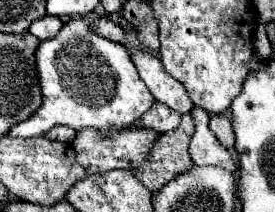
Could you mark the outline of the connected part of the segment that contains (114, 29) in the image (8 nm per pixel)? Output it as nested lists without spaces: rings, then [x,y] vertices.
[[[99,18],[93,24],[93,30],[99,32],[103,38],[113,40],[113,42],[123,42],[125,40],[125,30],[117,22],[113,22],[111,18]]]

